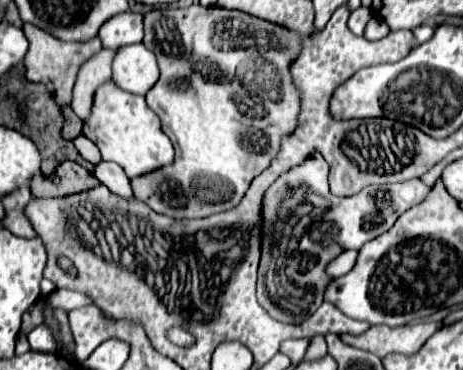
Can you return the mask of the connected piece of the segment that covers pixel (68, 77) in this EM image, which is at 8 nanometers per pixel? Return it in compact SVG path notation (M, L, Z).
M22 24L22 32L30 44L28 52L24 56L26 78L30 82L42 82L48 88L48 92L54 96L58 106L68 106L70 98L72 98L72 86L74 86L78 66L82 66L82 62L86 62L86 58L90 58L92 54L96 54L102 48L100 38L92 38L88 42L64 42L64 40L58 40L56 36L36 28L34 24Z

